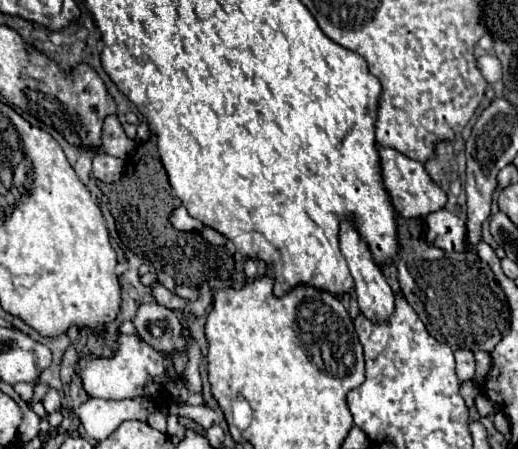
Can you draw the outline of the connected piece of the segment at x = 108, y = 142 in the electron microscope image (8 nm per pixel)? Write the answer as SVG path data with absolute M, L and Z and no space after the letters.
M107 116L107 118L105 118L99 150L105 152L105 154L109 154L109 156L123 158L123 160L127 160L127 158L133 154L135 142L125 136L123 126L119 124L117 116Z

